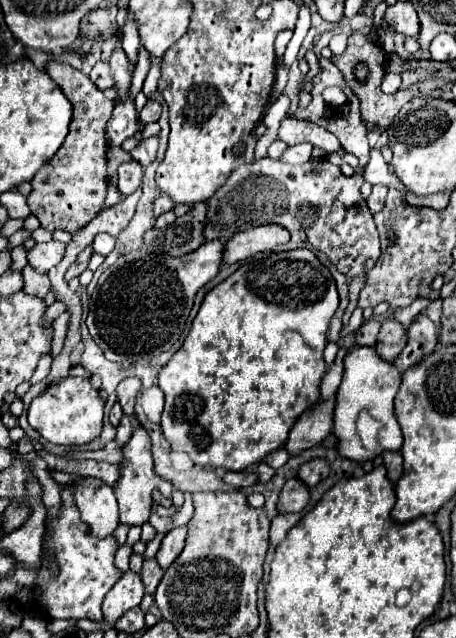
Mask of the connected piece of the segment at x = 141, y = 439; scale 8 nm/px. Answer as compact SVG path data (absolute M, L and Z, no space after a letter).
M138 426L130 438L130 442L122 448L124 452L124 462L120 464L120 480L114 486L114 494L118 500L118 508L120 508L120 524L126 526L142 526L144 522L148 522L150 518L150 508L152 508L152 492L160 490L164 492L172 492L172 486L162 480L156 472L154 472L154 460L152 460L152 452L150 452L150 438L146 434L146 430L142 426Z

